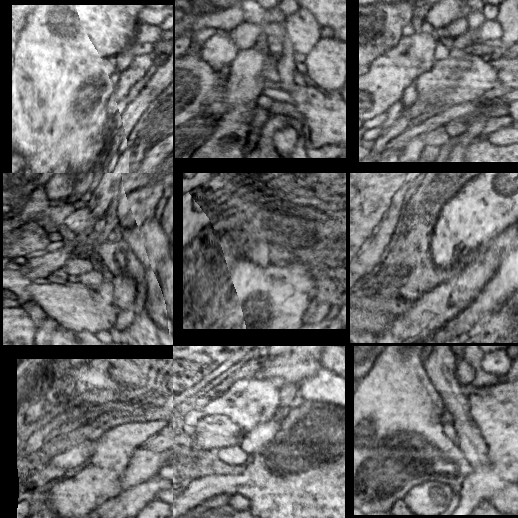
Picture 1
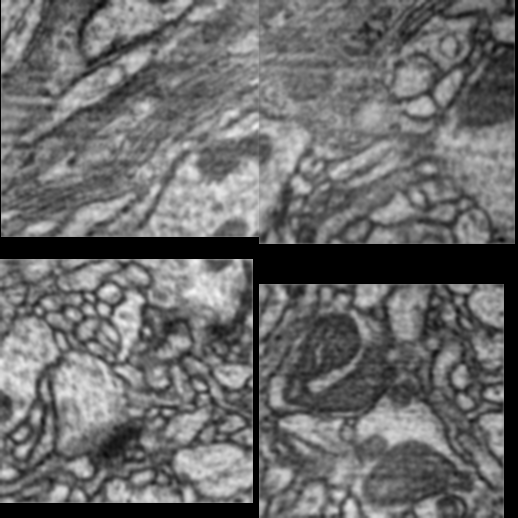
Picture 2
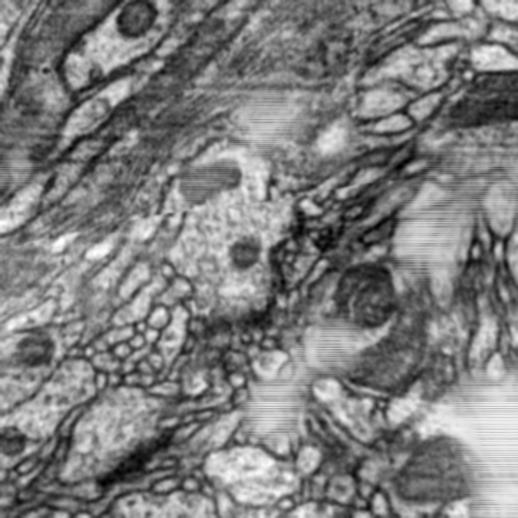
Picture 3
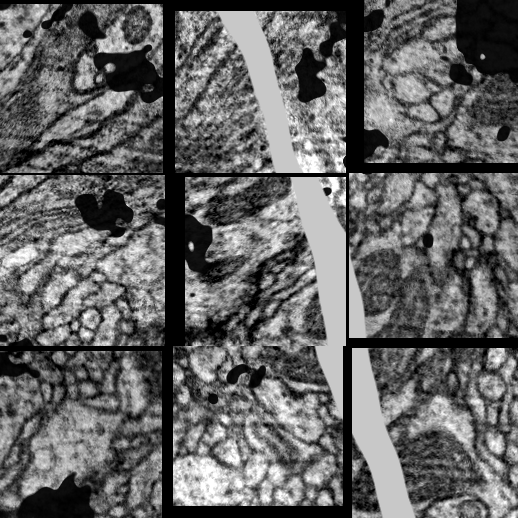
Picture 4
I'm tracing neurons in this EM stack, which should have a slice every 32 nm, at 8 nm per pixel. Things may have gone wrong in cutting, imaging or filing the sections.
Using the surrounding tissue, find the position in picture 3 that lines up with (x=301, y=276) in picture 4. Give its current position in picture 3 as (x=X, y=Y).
(x=315, y=265)

